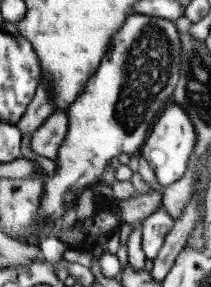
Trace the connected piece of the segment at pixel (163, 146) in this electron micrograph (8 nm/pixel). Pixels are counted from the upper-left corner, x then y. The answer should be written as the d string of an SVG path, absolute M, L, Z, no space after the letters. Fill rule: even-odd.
M173 103L161 111L157 121L151 127L151 133L139 147L138 155L142 155L153 170L157 183L165 187L183 177L188 166L187 161L195 146L195 129L189 116L180 105Z

